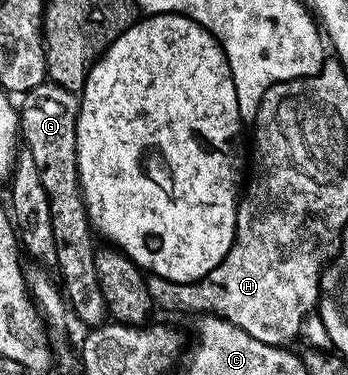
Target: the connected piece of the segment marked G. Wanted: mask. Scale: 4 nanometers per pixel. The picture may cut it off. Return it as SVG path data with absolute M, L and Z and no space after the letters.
M46 81L35 85L35 89L24 92L22 103L19 103L19 135L28 151L35 157L35 166L39 168L39 177L43 180L43 189L47 189L47 197L51 205L51 223L55 229L57 242L57 263L61 267L60 278L63 280L63 294L68 306L77 314L86 328L92 329L106 322L107 312L103 301L103 289L99 289L99 277L95 277L95 232L89 222L89 214L85 208L85 198L81 192L79 181L79 165L77 164L77 109L79 99L74 92L63 89L59 84Z

